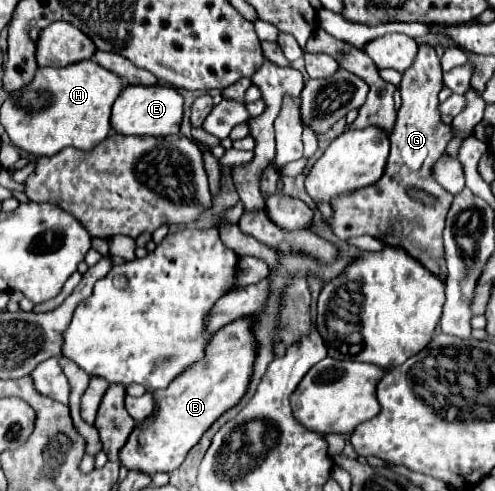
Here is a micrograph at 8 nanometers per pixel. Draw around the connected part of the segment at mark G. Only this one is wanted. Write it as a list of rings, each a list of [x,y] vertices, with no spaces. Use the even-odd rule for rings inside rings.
[[[421,43],[415,61],[409,69],[403,71],[403,79],[399,83],[403,105],[397,113],[397,123],[391,133],[391,153],[387,159],[387,167],[383,171],[383,177],[363,187],[355,193],[341,195],[331,203],[335,209],[335,215],[329,219],[333,233],[347,241],[351,237],[371,235],[381,239],[385,245],[391,247],[403,247],[407,253],[411,253],[427,271],[437,275],[439,279],[445,279],[447,267],[445,267],[445,251],[443,251],[443,225],[445,215],[453,203],[453,195],[445,191],[437,181],[431,177],[431,165],[437,161],[437,157],[447,147],[447,139],[455,135],[451,131],[451,125],[445,125],[439,117],[439,101],[437,95],[443,89],[441,81],[441,67],[439,67],[439,55],[435,47],[429,43]],[[407,187],[419,187],[427,193],[437,197],[435,205],[423,205],[419,201],[413,201],[407,197]]]

